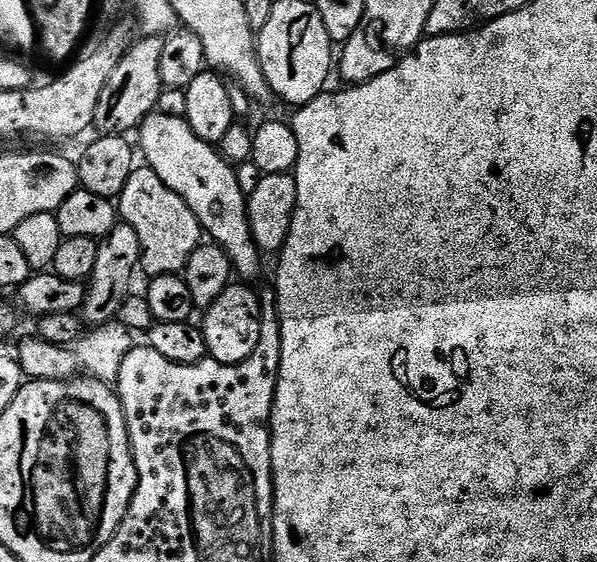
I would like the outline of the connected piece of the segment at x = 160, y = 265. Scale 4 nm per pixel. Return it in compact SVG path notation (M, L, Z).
M147 166L133 168L130 178L126 178L126 186L118 198L118 216L123 223L130 225L134 230L134 234L138 234L138 242L140 243L140 268L142 269L143 275L145 272L145 277L148 278L183 273L190 254L194 254L194 250L202 243L202 229L198 218L194 218L194 210L190 210L190 206L186 206L186 202L182 202L182 198L178 198L178 194L174 194L174 190L170 190L170 186L166 186L166 182L162 182L162 178L158 178L158 174L154 174L154 170Z

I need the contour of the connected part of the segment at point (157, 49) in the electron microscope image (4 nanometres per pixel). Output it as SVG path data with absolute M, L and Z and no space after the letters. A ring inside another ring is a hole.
M144 36L133 43L124 56L114 66L114 74L110 74L110 82L106 82L106 90L102 90L102 98L98 98L98 110L94 110L94 128L105 136L128 134L139 129L140 123L156 111L156 103L164 88L158 66L162 63L162 46L164 36Z

